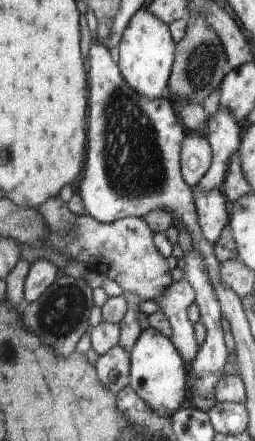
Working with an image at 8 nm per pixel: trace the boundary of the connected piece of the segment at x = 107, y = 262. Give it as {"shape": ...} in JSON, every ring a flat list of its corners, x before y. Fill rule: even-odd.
{"shape":[[59,196,50,198,44,207,44,221,47,222,48,238,46,244,61,252,68,258,84,262,90,270,102,272,122,288,127,296,127,310,119,322,119,345,130,352,140,336,140,310,138,304,154,301,168,290,176,280,172,278,172,270,168,266,168,258,160,254,160,246,156,246,156,231,148,226,143,218,126,217,110,224,98,222,90,215,72,214,66,202]]}

